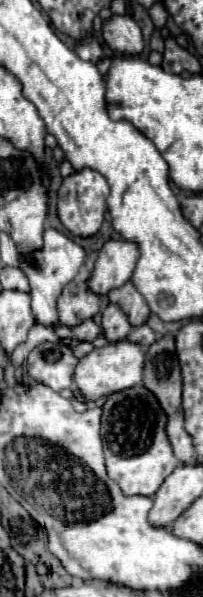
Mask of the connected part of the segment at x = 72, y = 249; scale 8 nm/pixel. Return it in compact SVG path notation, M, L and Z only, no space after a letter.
M46 229L44 249L36 251L36 255L32 255L32 257L36 259L38 267L34 267L34 265L26 263L24 259L20 259L20 269L28 275L28 281L30 281L30 287L32 287L32 291L30 291L30 295L32 295L32 313L34 313L34 317L40 325L54 329L54 327L62 325L60 319L58 319L56 301L58 301L64 285L68 285L76 277L78 269L82 267L82 263L86 259L86 251L78 243L74 243L70 237L66 237L64 233L60 233L56 229Z

